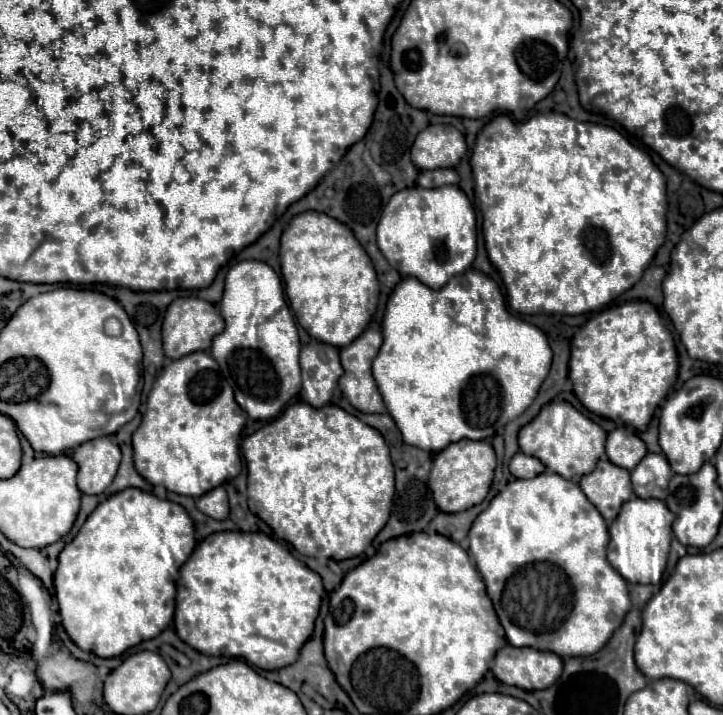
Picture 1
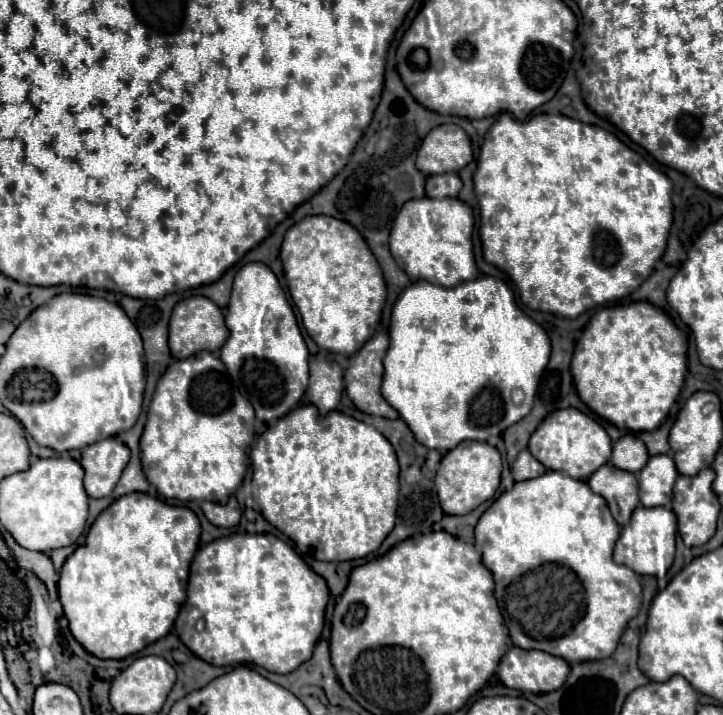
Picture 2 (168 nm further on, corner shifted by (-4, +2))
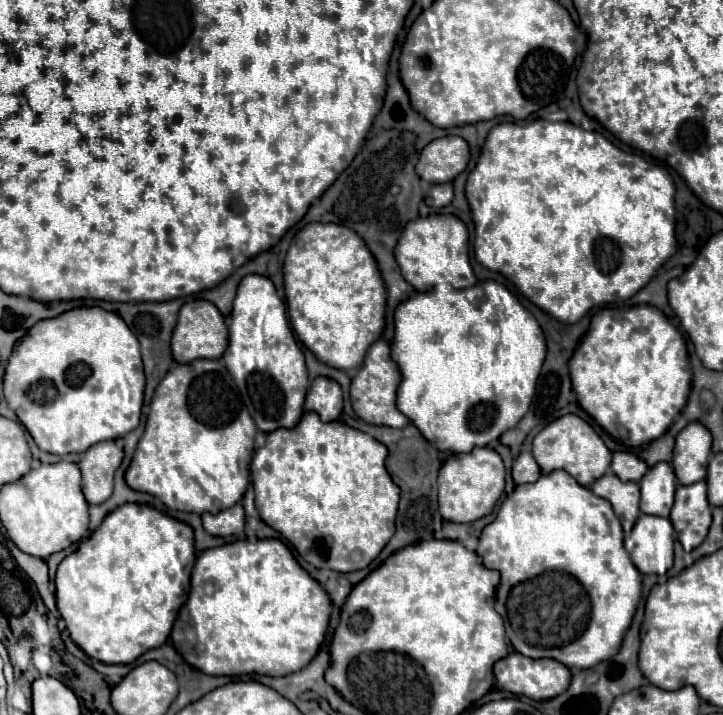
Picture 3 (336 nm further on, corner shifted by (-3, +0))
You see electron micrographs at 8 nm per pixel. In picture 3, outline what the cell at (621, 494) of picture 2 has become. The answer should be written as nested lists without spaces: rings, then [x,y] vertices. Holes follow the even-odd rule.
[[[606,473],[602,475],[600,479],[596,479],[590,489],[612,503],[614,507],[614,513],[618,515],[622,527],[624,527],[624,533],[632,531],[638,515],[640,515],[640,487],[638,483],[624,483],[620,481],[614,473]]]

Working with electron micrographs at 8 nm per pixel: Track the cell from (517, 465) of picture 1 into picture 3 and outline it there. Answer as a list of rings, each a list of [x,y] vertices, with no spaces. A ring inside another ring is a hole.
[[[522,451],[516,461],[514,461],[514,467],[512,467],[512,477],[514,477],[514,483],[520,485],[520,483],[534,483],[538,477],[540,477],[540,467],[538,463],[534,461],[532,453],[530,451]]]

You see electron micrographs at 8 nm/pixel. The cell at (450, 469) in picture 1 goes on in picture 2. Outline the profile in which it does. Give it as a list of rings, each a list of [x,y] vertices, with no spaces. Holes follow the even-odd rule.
[[[463,441],[451,449],[439,463],[435,485],[441,509],[447,515],[465,515],[483,501],[491,499],[501,481],[501,455],[499,451],[481,441]]]

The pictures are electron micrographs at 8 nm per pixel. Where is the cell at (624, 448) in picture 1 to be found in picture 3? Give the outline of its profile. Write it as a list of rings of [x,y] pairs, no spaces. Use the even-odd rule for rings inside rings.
[[[618,451],[618,453],[614,453],[614,459],[612,459],[612,471],[622,481],[636,481],[638,483],[644,477],[644,473],[648,471],[648,465],[640,457],[636,457],[634,453]]]

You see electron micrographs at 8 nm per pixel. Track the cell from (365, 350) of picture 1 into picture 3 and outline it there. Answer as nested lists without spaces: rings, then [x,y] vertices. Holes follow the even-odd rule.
[[[376,341],[364,359],[364,365],[360,367],[360,371],[356,373],[356,377],[352,379],[352,387],[350,387],[350,399],[352,399],[352,407],[356,411],[356,415],[370,423],[370,425],[386,425],[392,429],[402,429],[410,423],[410,419],[406,415],[402,415],[396,407],[396,391],[398,385],[402,381],[400,369],[394,363],[394,359],[390,357],[390,345],[386,341]]]

